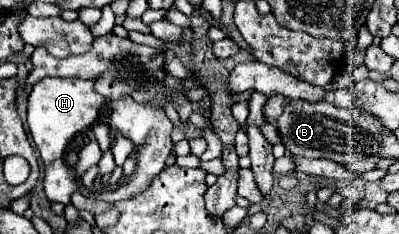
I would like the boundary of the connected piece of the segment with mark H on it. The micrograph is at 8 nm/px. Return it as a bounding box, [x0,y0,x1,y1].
[28,77,106,205]

